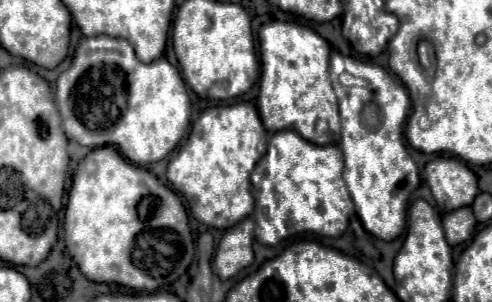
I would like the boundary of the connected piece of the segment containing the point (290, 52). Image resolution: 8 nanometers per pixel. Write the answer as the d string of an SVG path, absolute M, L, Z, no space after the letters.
M279 20L264 23L258 41L262 59L258 113L264 127L268 131L296 131L316 145L338 145L340 117L328 77L328 41L302 23Z

